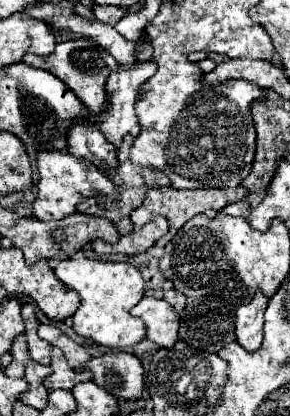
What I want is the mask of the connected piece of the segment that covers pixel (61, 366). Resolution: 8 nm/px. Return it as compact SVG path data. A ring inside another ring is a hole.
M52 347L52 375L44 381L46 389L66 389L72 391L74 385L78 385L80 381L88 381L90 373L78 373L74 369L70 369L70 365L66 363L66 357L62 355L60 349Z

